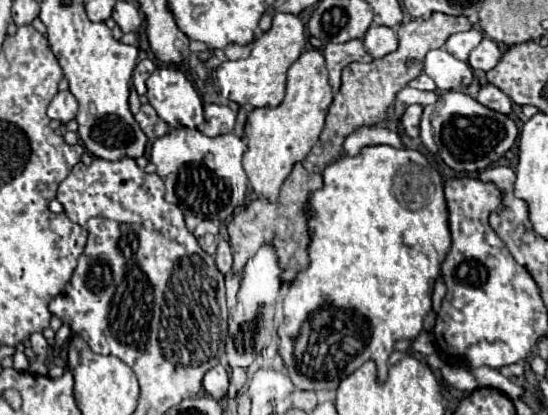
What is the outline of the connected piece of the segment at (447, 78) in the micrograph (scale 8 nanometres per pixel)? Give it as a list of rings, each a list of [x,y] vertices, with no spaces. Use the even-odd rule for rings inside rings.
[[[444,48],[430,50],[426,54],[424,62],[424,72],[436,82],[438,90],[448,92],[448,90],[464,90],[470,86],[474,74],[472,68],[448,54]]]

